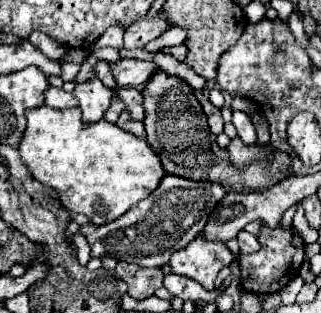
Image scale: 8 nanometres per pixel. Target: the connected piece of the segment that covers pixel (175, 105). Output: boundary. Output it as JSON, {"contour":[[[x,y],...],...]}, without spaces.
{"contour":[[[159,70],[145,86],[143,90],[145,98],[145,132],[147,132],[147,142],[153,146],[157,156],[163,162],[163,168],[167,174],[175,174],[181,178],[189,180],[201,180],[201,182],[215,182],[227,188],[233,188],[235,192],[257,192],[257,190],[267,190],[281,180],[285,180],[289,174],[287,172],[277,172],[271,178],[269,164],[273,160],[273,154],[263,154],[257,158],[257,162],[251,162],[245,170],[237,172],[229,160],[229,152],[217,146],[215,134],[209,132],[207,118],[193,96],[191,88],[173,76],[167,76],[163,70]]]}

